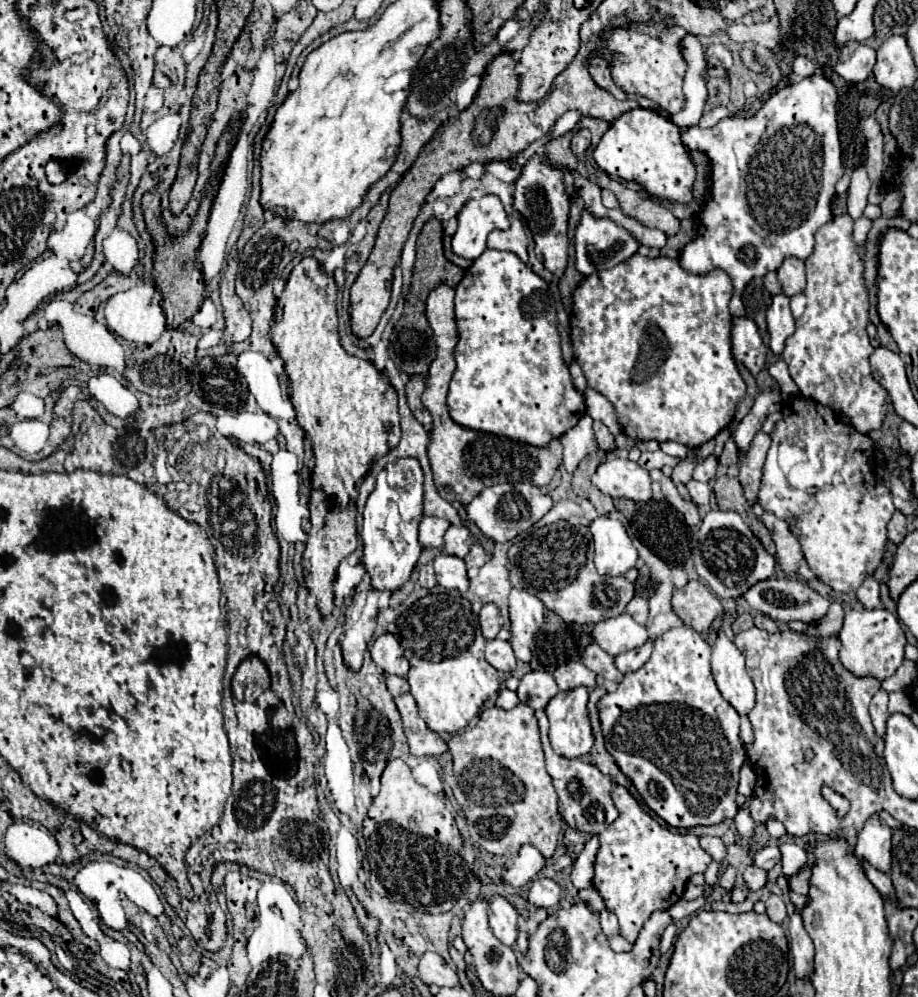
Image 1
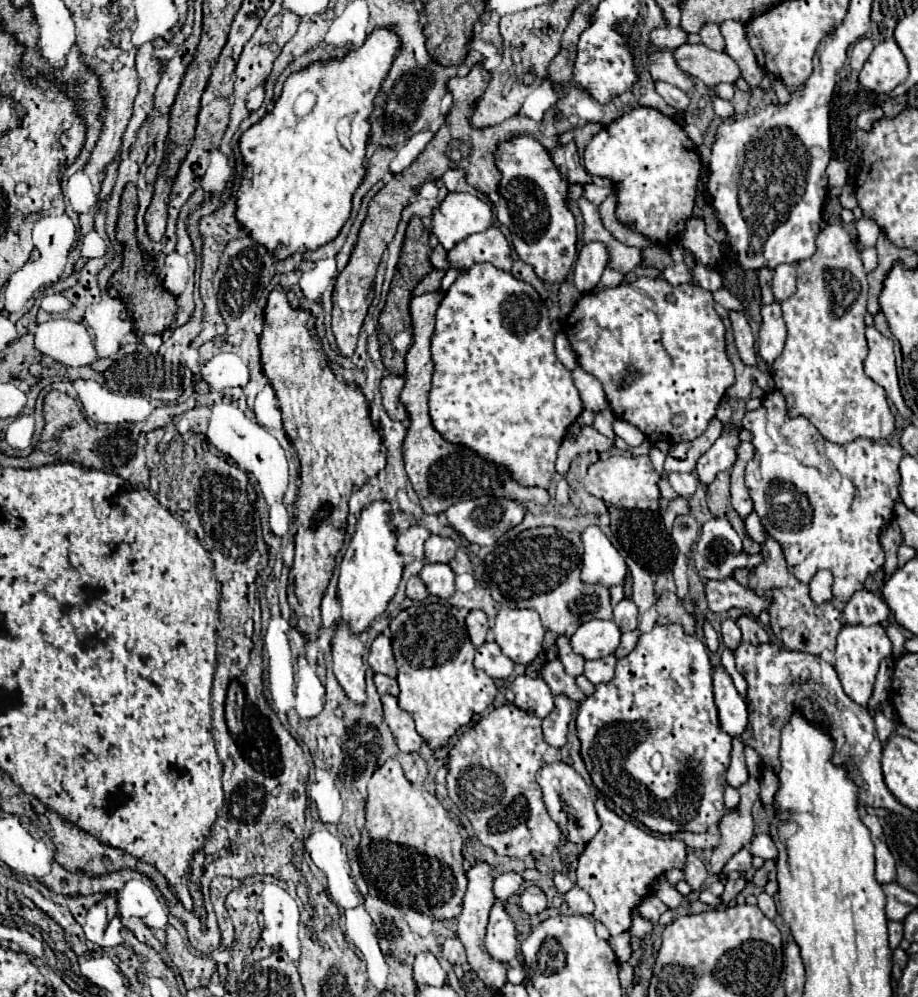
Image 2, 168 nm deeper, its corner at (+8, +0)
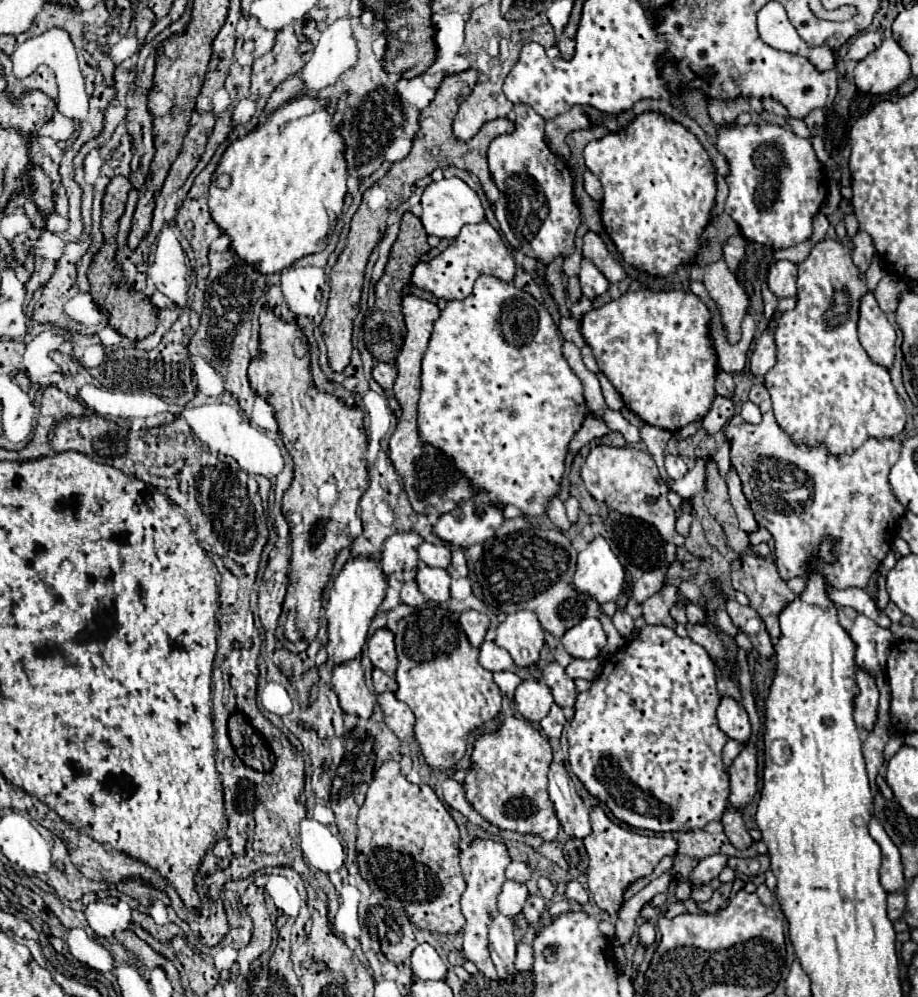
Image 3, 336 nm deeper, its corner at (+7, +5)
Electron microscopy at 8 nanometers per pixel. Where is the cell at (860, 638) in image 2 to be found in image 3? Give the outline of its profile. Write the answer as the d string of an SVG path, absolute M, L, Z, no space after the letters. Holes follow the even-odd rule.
M857 669L857 687L859 695L855 697L855 723L861 731L869 733L877 721L879 691L875 687L875 679L861 669Z

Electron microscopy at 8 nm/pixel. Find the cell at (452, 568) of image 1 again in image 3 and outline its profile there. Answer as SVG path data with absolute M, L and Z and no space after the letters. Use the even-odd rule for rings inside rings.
M419 567L417 571L417 587L421 589L421 593L429 599L429 601L437 601L437 603L443 603L447 601L451 595L449 595L449 583L451 583L451 577L447 575L445 569L433 569L433 567Z

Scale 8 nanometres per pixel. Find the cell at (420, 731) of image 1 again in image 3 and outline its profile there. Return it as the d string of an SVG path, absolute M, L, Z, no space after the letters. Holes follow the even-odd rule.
M379 693L377 703L381 705L381 709L385 713L385 725L399 739L413 735L413 711L405 703L397 701L397 697L393 693Z

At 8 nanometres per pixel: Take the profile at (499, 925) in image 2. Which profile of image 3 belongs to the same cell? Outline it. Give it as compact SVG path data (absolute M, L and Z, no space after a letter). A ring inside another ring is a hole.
M499 913L489 925L489 951L499 977L505 981L513 979L515 975L515 967L513 967L515 947L517 947L517 941L513 933L513 921Z

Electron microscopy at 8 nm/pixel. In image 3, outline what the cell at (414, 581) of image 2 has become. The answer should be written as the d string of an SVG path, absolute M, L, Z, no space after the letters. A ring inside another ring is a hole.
M409 581L409 583L403 585L403 589L401 589L401 603L411 605L411 607L423 607L425 605L425 597L417 589L415 581Z

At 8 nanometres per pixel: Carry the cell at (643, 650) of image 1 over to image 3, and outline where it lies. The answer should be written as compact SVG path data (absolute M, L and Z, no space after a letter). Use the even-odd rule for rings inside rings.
M597 657L595 659L589 659L589 661L585 661L585 659L573 659L565 667L565 673L571 679L587 679L587 681L593 681L601 673L601 661Z

